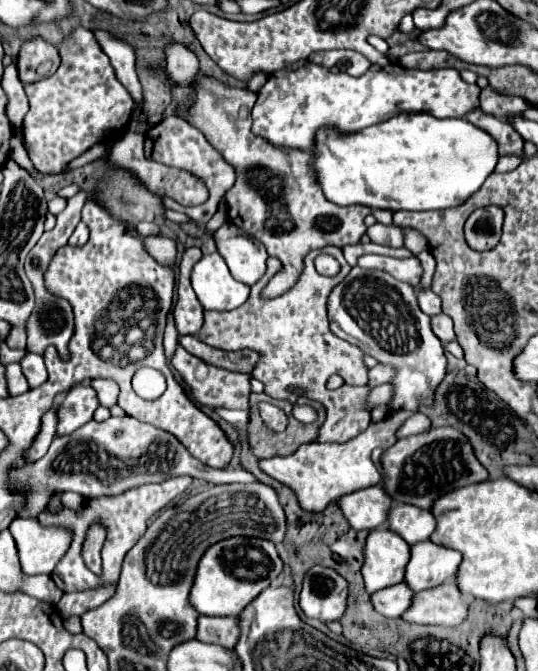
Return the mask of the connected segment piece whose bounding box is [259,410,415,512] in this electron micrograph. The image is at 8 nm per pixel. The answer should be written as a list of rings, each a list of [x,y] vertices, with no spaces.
[[[391,410],[381,422],[371,422],[365,432],[361,432],[359,436],[355,436],[347,442],[303,444],[303,446],[299,446],[299,450],[295,454],[275,456],[271,460],[261,460],[259,466],[265,474],[269,474],[271,478],[275,478],[281,484],[291,488],[297,494],[303,510],[321,512],[331,502],[339,500],[341,496],[347,496],[355,490],[363,490],[363,488],[369,488],[369,486],[383,482],[381,472],[377,470],[377,466],[371,460],[371,452],[375,448],[381,448],[381,450],[391,448],[397,442],[397,436],[395,436],[397,428],[401,428],[401,424],[413,414],[415,412],[411,412],[411,410]]]

